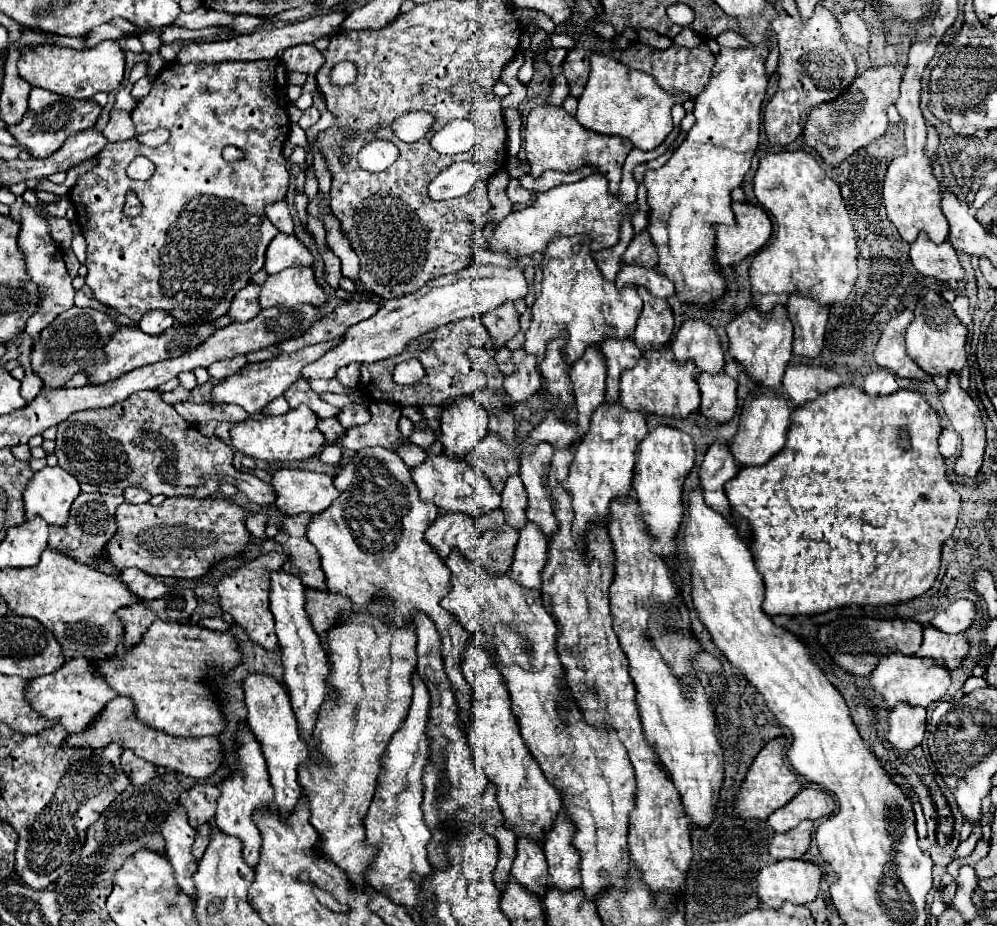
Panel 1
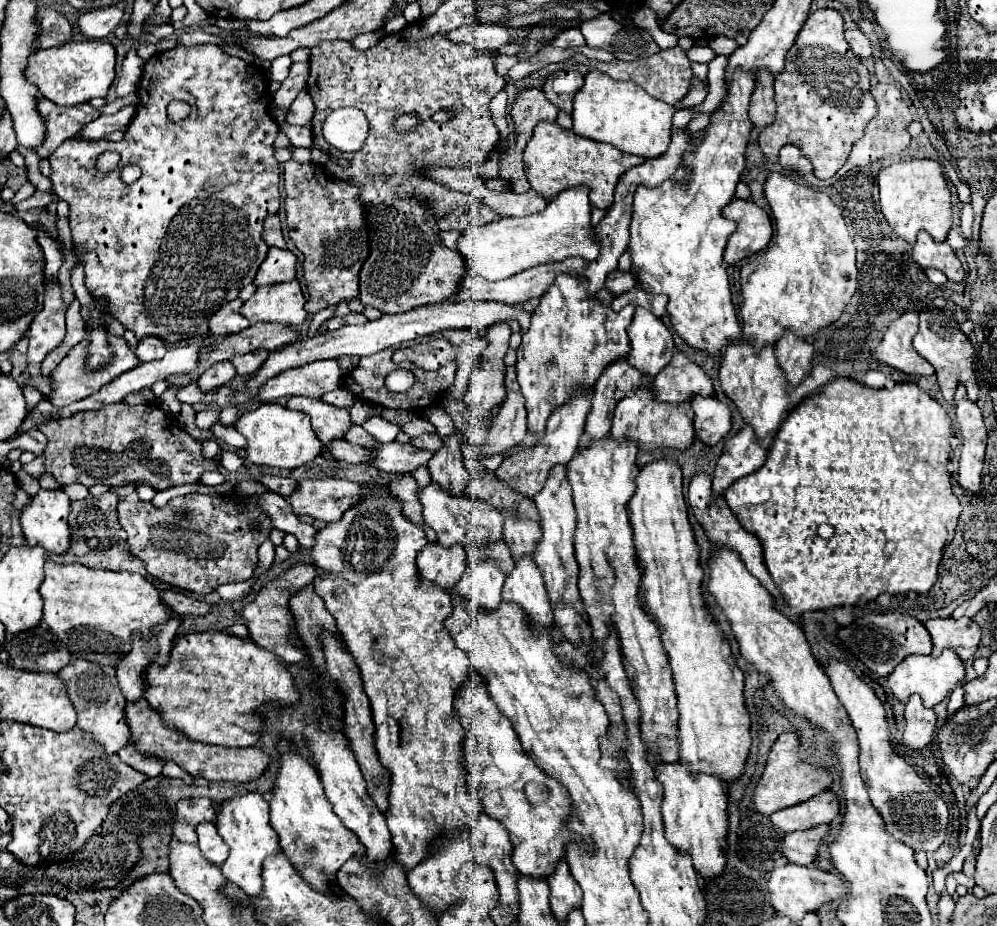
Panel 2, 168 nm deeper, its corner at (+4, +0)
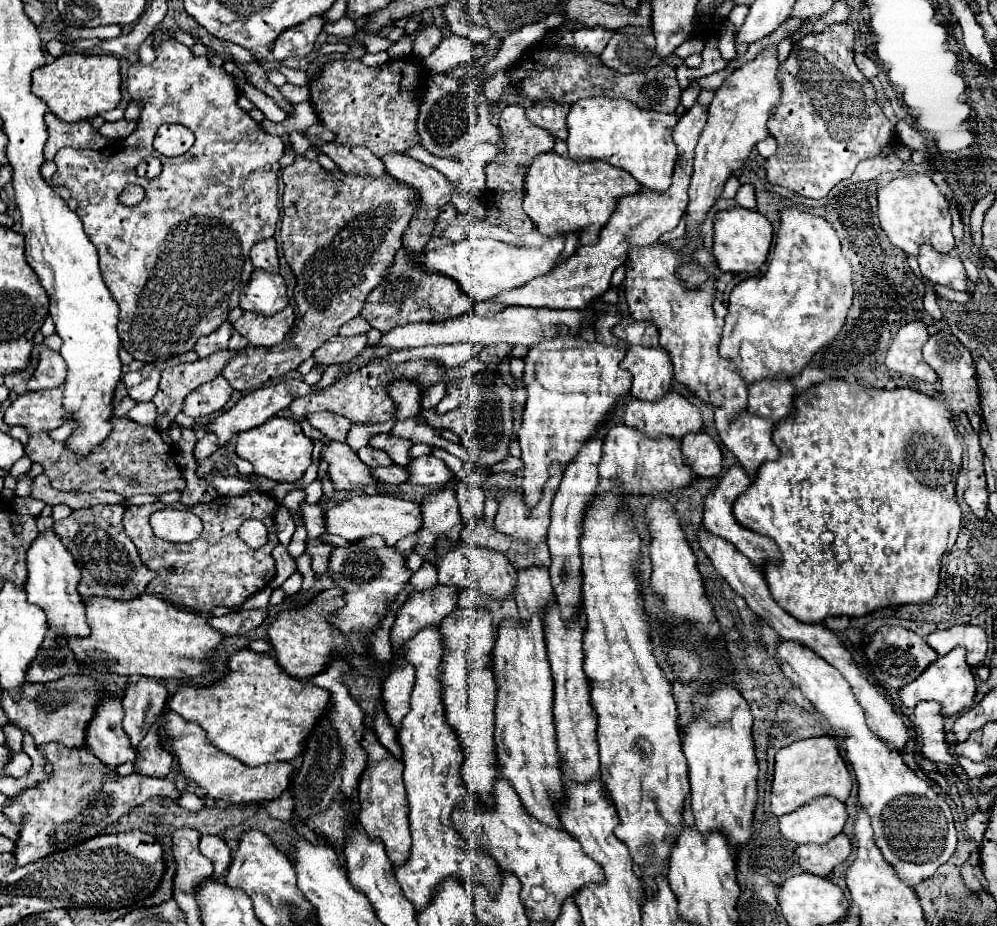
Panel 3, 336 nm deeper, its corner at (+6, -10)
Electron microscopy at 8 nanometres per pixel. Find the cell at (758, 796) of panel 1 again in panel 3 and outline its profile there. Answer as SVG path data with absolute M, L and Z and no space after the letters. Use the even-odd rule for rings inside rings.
M830 735L814 737L796 741L776 753L776 765L774 765L774 783L772 783L772 797L770 797L770 809L772 815L782 817L786 813L792 813L794 809L802 807L806 801L820 797L820 795L832 795L840 801L846 801L852 789L852 777L850 771L840 757L840 751L836 747L836 739Z

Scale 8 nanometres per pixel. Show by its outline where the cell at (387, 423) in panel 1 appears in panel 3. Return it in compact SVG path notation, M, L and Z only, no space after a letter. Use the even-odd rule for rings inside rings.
M426 455L426 457L416 457L408 467L410 471L410 481L418 485L448 485L454 479L454 473L444 465L444 461Z

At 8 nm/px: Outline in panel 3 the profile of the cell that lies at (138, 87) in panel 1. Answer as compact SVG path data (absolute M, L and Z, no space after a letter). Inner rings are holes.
M120 119L120 121L114 121L114 123L104 123L104 125L100 127L100 133L104 133L104 137L110 137L110 139L124 139L124 137L128 137L136 127L138 127L138 121Z

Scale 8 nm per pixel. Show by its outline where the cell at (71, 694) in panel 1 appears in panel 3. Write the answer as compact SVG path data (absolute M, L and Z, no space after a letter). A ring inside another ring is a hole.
M108 695L100 701L100 709L86 733L86 745L106 767L136 761L136 753L128 745L128 735L122 729L122 717L124 713L118 697Z

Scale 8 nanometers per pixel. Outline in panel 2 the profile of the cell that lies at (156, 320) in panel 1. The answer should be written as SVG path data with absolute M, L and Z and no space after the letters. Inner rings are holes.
M146 335L138 341L136 347L136 355L142 361L154 361L154 359L162 359L162 355L166 355L166 345L160 337L156 335Z

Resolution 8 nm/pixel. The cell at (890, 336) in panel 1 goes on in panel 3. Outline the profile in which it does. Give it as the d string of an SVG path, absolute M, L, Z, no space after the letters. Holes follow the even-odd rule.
M922 321L902 325L886 353L886 367L900 375L910 375L934 383L938 375L922 359L922 347L928 341L928 337L930 335Z

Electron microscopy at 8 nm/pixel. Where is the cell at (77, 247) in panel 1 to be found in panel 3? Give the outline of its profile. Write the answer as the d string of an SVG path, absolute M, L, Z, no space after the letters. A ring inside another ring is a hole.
M50 389L44 393L26 393L18 397L4 413L4 423L14 427L26 427L28 435L32 433L50 433L58 429L66 417L62 409L62 389Z

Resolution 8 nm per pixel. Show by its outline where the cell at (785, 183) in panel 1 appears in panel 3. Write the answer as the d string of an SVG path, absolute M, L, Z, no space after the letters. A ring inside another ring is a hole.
M784 209L780 213L780 229L774 245L772 261L764 275L756 275L740 281L730 293L728 317L720 341L720 357L740 357L738 373L750 385L754 381L784 377L792 379L810 363L810 359L830 343L846 321L846 313L852 305L852 267L842 257L840 241L832 225L816 215Z

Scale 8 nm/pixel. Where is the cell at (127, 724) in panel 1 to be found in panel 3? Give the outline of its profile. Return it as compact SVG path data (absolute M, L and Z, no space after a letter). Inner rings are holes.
M168 711L162 717L158 717L158 725L162 727L162 733L172 739L172 743L166 743L166 747L172 751L172 755L180 761L180 769L188 781L194 781L200 785L210 797L214 799L224 799L230 803L260 803L268 799L278 799L282 791L290 783L290 775L294 773L292 763L266 763L258 767L246 767L238 759L222 753L216 749L208 737L206 731L200 725L194 725L186 719L182 719L178 713Z

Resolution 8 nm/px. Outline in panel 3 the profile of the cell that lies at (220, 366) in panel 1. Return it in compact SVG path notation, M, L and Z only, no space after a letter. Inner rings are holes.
M218 375L210 383L204 383L198 389L194 389L194 393L190 393L184 399L182 413L192 419L208 417L220 411L230 401L230 395L232 395L232 387L228 385L228 381L224 381L224 377Z

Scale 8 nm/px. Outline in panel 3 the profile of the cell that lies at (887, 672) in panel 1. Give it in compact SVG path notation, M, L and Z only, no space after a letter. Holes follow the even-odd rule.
M954 649L952 653L938 657L916 681L908 683L904 689L900 689L900 699L906 707L914 709L918 701L938 701L942 703L942 713L944 715L956 715L968 709L974 701L976 695L976 683L972 669L966 665L966 651L964 649Z

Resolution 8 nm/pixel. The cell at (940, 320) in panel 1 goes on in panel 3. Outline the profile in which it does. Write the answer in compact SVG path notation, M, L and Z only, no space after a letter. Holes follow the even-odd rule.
M938 331L936 335L930 335L922 353L924 353L924 361L936 371L936 375L942 383L942 393L944 393L950 409L964 411L968 415L974 431L980 433L980 389L978 389L976 365L972 361L970 351L950 331Z

